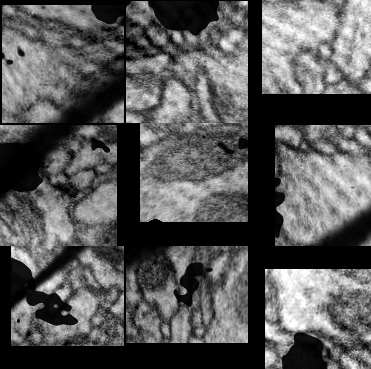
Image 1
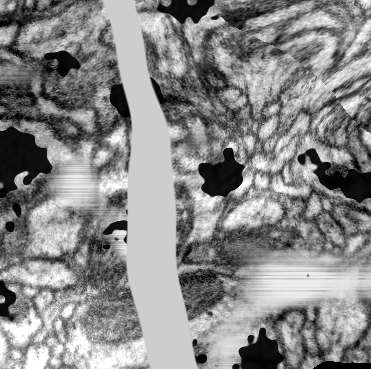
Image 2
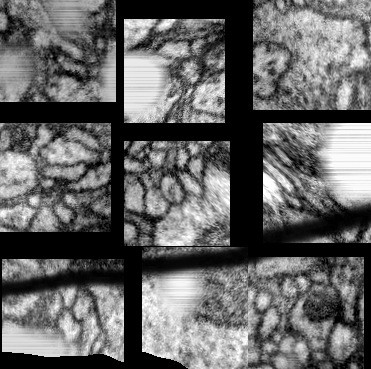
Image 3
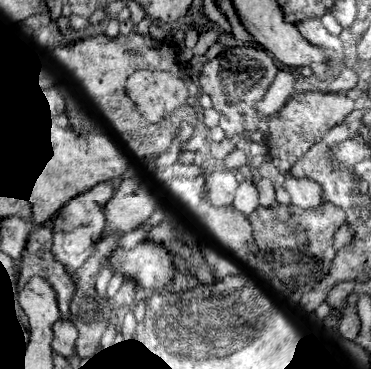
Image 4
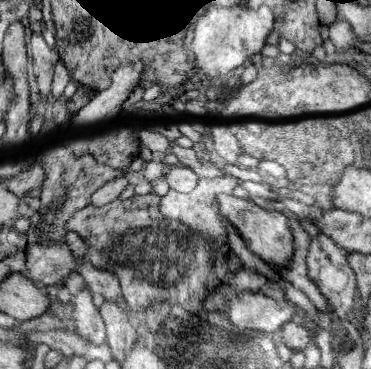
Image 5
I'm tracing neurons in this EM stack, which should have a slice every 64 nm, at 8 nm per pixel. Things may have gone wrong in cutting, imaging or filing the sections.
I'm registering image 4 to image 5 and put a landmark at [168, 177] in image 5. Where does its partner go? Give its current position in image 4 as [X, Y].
[233, 185]

